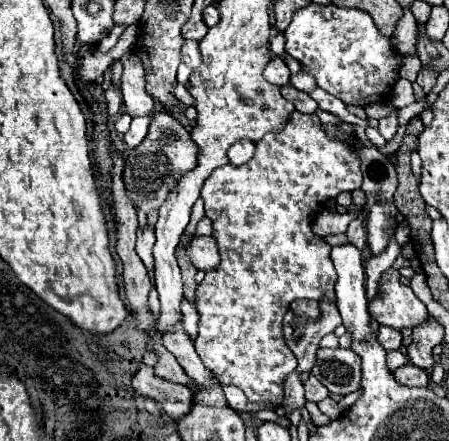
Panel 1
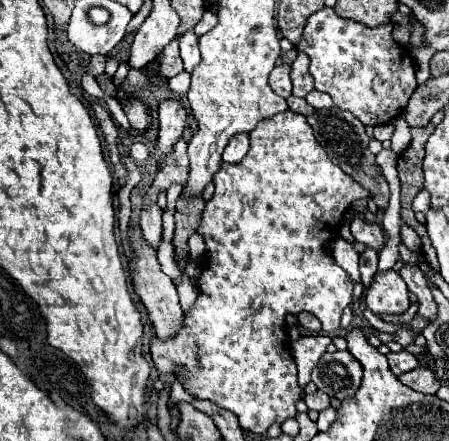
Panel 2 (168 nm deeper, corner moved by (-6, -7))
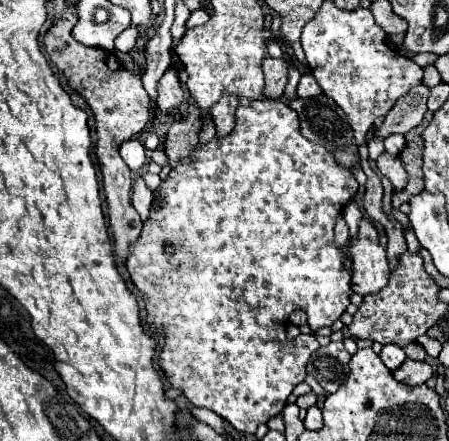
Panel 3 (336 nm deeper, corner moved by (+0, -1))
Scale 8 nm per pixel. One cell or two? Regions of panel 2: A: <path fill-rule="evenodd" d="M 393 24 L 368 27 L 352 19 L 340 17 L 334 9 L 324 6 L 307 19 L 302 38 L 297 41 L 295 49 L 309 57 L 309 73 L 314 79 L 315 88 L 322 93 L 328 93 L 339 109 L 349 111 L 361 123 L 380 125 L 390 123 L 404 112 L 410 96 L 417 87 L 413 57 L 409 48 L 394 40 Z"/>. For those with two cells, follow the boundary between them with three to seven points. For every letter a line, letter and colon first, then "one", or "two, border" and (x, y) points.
A: one

